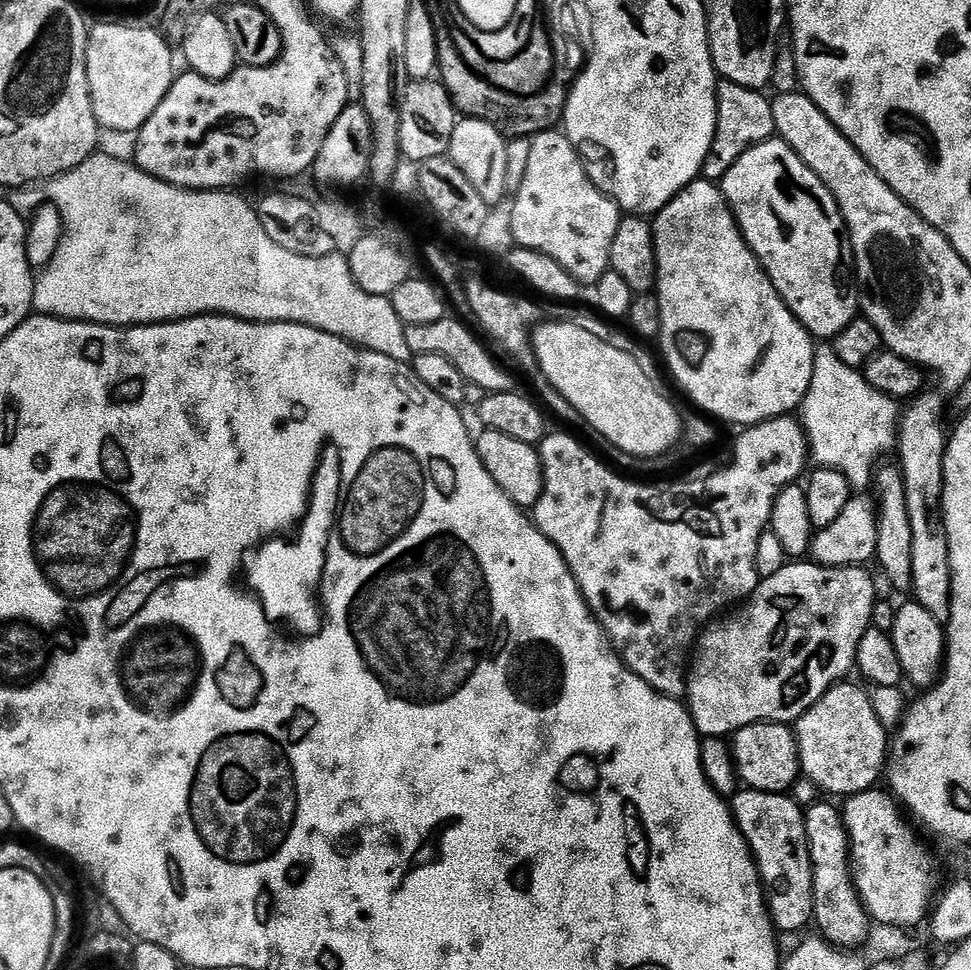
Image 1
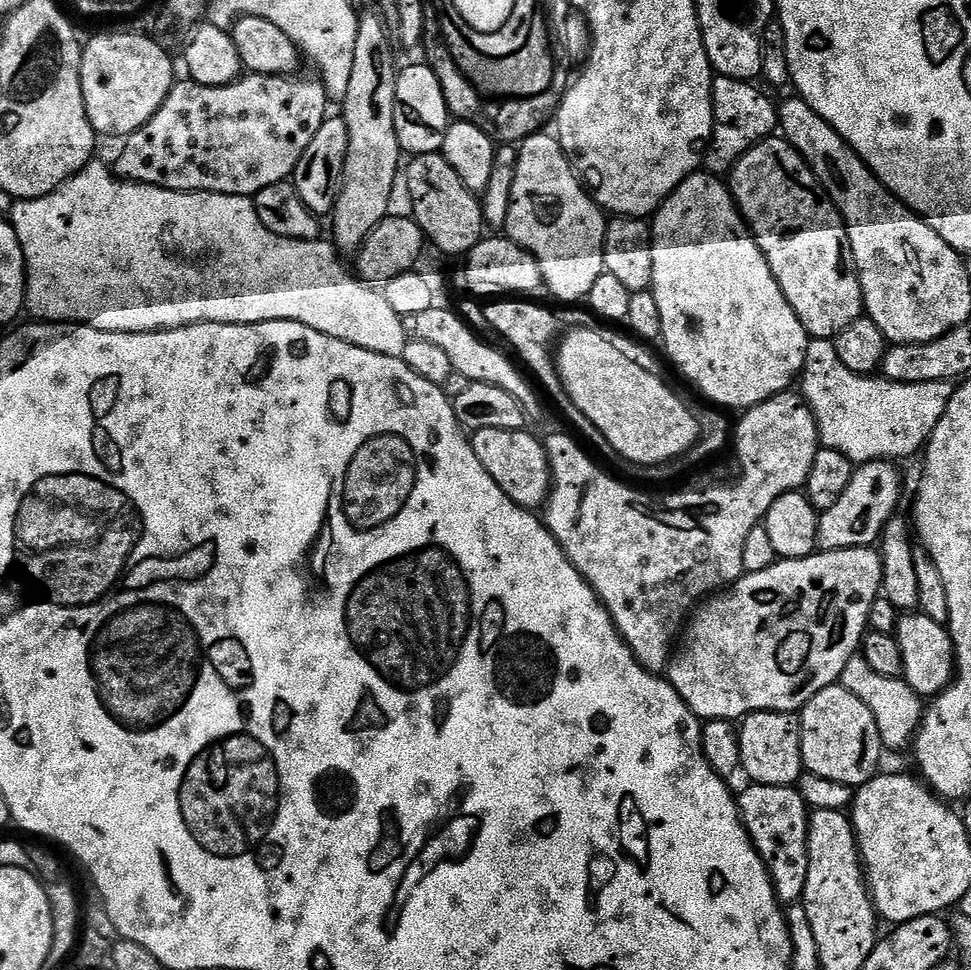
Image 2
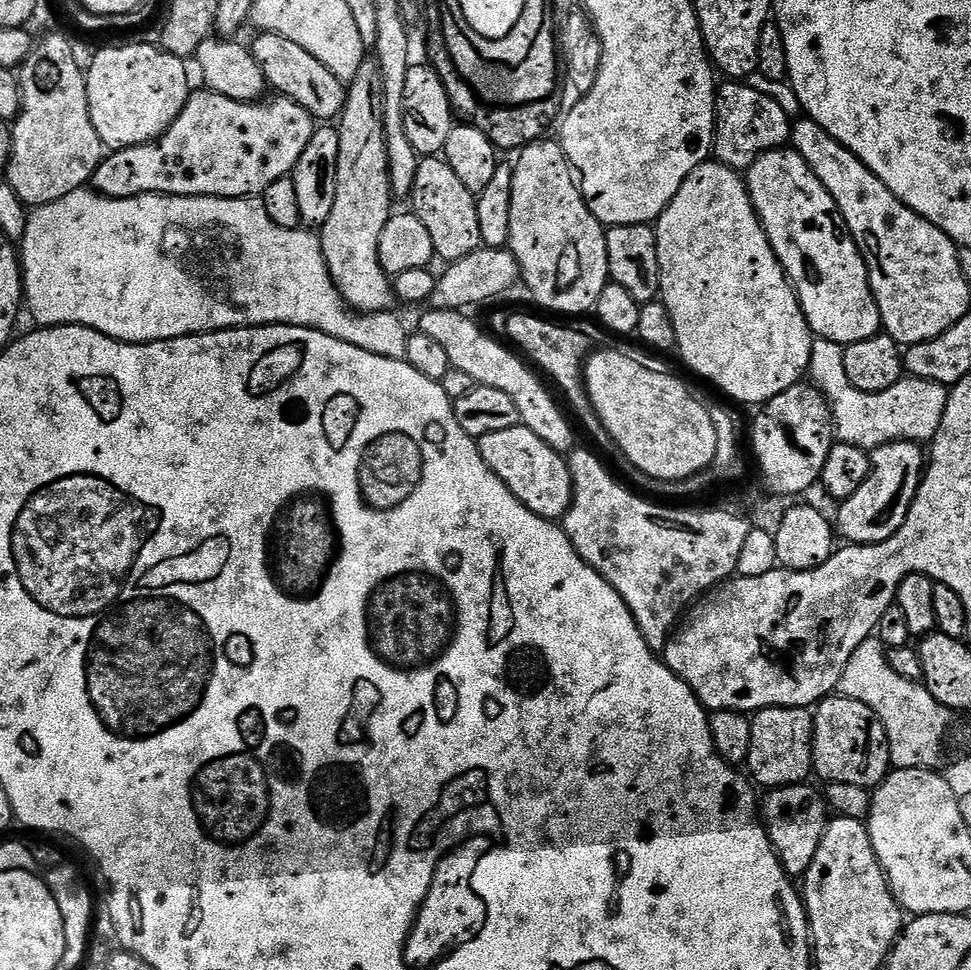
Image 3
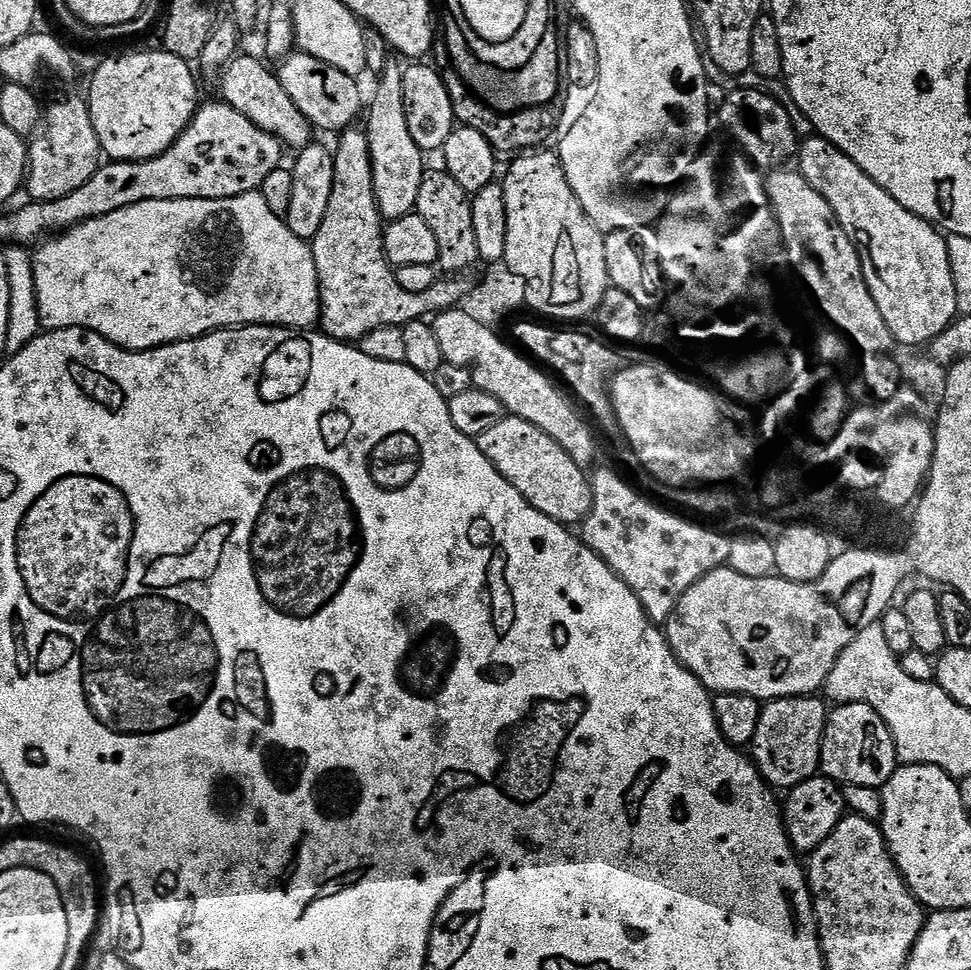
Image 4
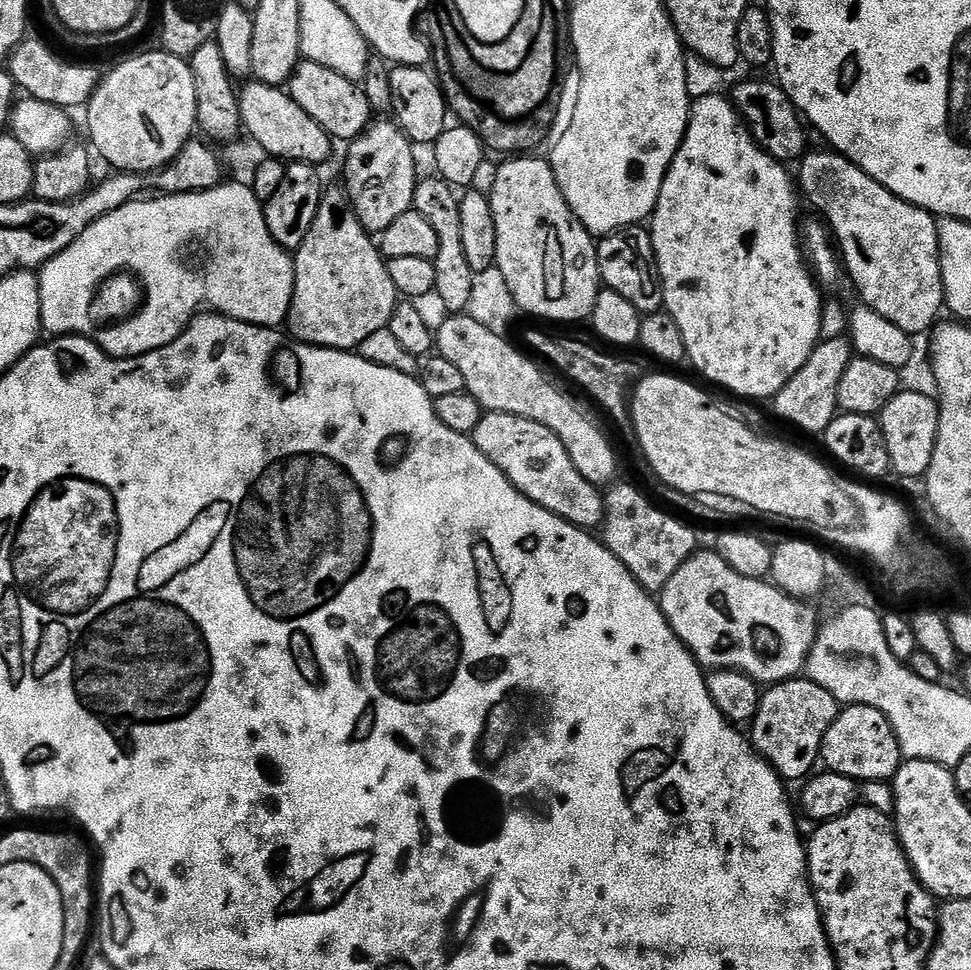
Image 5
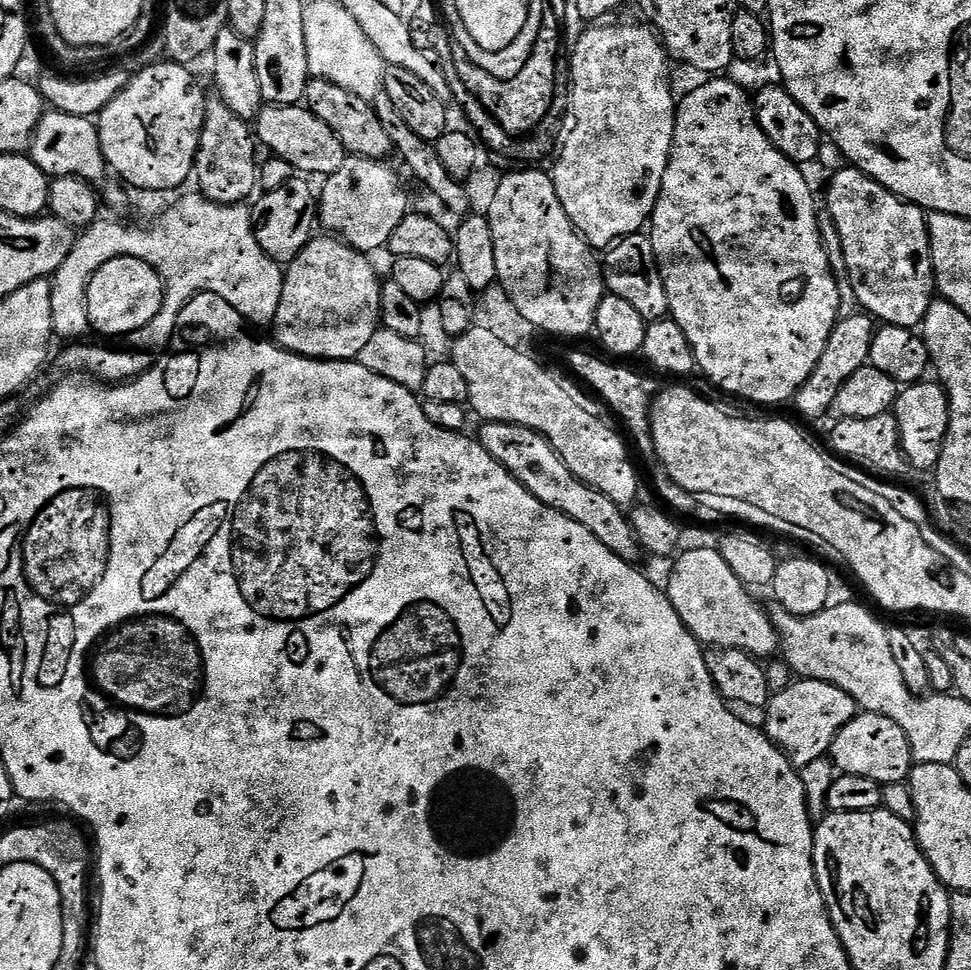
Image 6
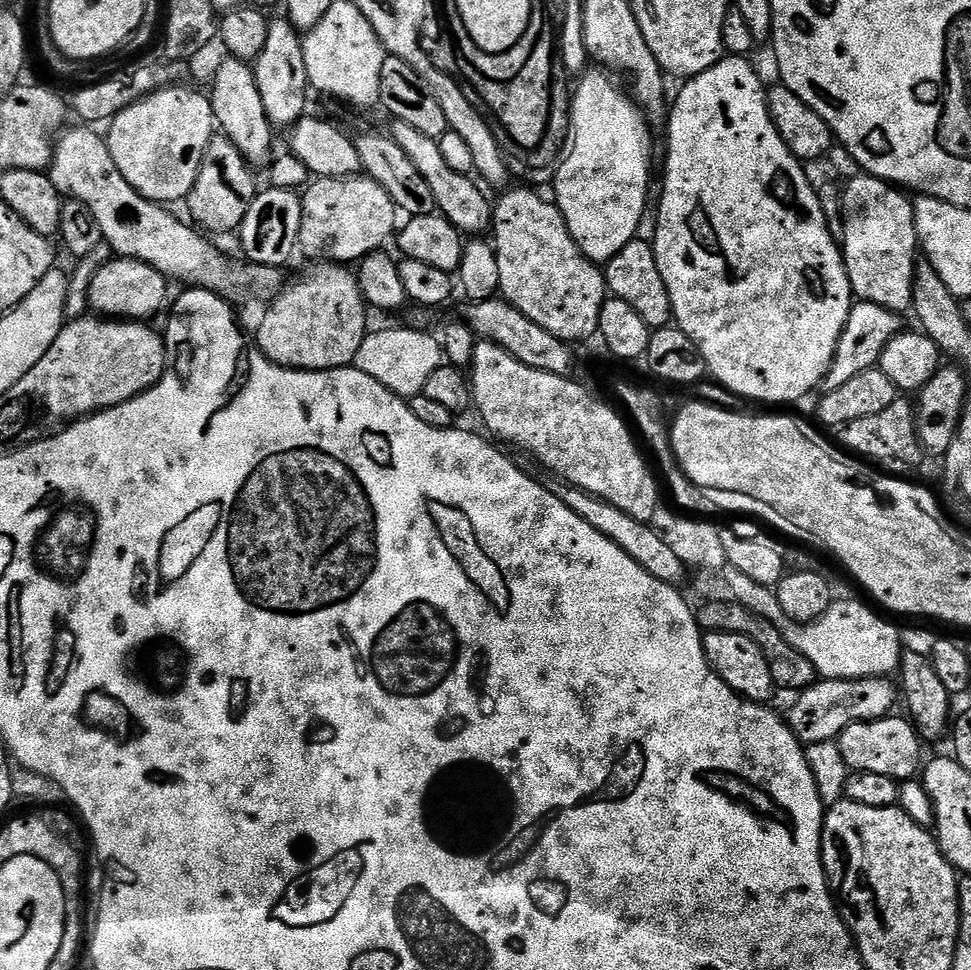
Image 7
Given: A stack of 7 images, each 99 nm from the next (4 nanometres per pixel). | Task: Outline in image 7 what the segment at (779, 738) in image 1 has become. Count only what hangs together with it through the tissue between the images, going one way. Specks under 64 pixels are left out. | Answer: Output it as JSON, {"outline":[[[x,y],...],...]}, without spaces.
{"outline":[[[868,676],[864,680],[820,678],[795,698],[797,700],[788,708],[788,716],[786,712],[786,723],[801,745],[807,746],[823,740],[835,741],[852,724],[861,720],[881,720],[889,715],[895,709],[892,707],[898,704],[898,688],[891,679],[878,676]]]}

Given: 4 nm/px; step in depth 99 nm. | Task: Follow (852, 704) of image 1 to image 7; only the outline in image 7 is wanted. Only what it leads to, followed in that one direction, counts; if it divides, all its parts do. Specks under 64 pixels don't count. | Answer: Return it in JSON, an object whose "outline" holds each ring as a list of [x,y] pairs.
{"outline":[[[889,714],[881,720],[861,720],[852,724],[838,737],[841,756],[845,766],[852,772],[869,772],[886,774],[897,782],[911,780],[921,771],[920,760],[921,737],[911,720],[903,715]]]}

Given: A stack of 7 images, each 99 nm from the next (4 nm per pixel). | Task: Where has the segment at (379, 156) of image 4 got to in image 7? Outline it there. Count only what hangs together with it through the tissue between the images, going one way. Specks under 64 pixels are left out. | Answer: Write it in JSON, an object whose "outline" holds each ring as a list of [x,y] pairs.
{"outline":[[[363,174],[326,176],[309,183],[303,189],[300,206],[296,248],[299,255],[301,252],[309,256],[307,259],[312,262],[335,262],[345,266],[359,262],[371,252],[381,251],[388,235],[390,240],[397,227],[398,209],[390,194],[386,194],[378,182]]]}

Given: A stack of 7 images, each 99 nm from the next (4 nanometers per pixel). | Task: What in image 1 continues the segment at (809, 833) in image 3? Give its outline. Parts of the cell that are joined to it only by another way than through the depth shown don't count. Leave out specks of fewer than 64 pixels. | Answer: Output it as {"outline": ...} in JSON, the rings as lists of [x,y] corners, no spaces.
{"outline":[[[755,790],[737,791],[731,797],[730,807],[736,825],[756,860],[773,924],[781,933],[796,932],[806,927],[814,916],[814,878],[804,825],[805,809],[791,795]]]}

